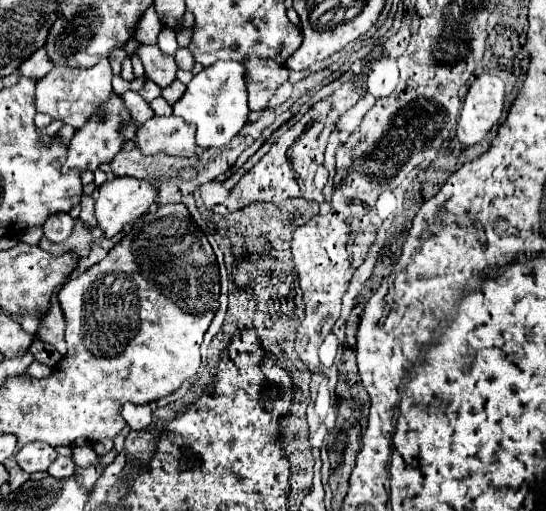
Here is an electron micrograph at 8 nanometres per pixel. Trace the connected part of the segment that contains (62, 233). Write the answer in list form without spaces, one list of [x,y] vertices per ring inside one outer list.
[[[53,213],[43,223],[43,235],[53,243],[61,243],[71,235],[73,225],[75,221],[69,217],[69,213]]]

